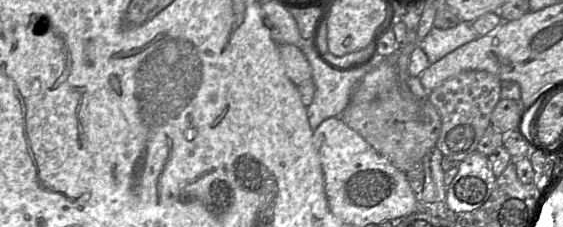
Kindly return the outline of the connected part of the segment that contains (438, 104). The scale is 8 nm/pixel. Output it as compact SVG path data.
M462 71L445 80L429 93L429 100L440 113L442 127L436 148L444 157L460 163L476 152L478 143L491 123L492 112L500 100L501 80L486 71Z

